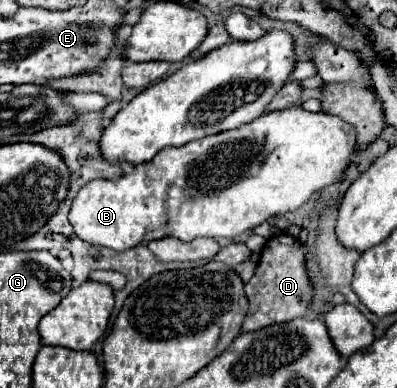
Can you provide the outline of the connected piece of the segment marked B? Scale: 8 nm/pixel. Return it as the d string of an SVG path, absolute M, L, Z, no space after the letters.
M303 106L273 110L231 132L219 132L179 148L165 148L155 160L137 164L131 174L117 180L93 180L85 184L73 200L69 218L81 240L113 250L129 250L165 236L175 236L183 242L199 236L235 238L273 216L301 208L315 192L341 182L355 152L355 130L339 116L307 112Z

